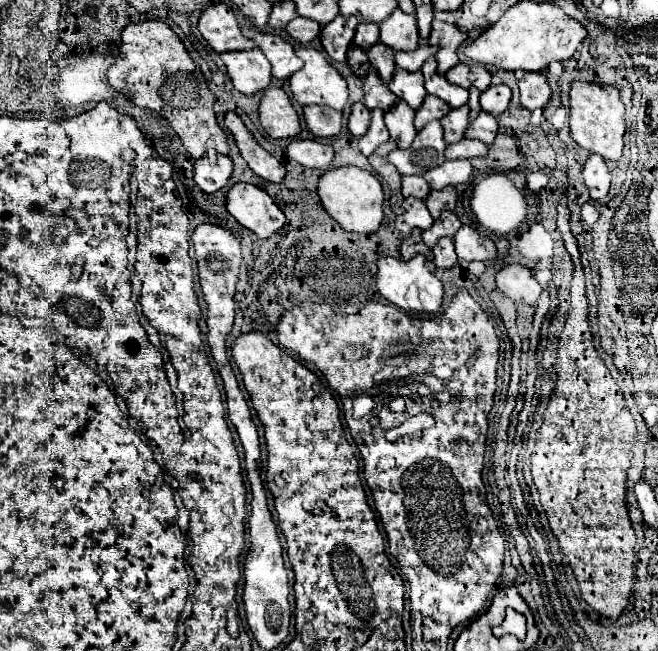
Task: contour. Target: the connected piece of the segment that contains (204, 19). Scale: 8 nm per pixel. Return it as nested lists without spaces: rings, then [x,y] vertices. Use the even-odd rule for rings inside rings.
[[[213,3],[207,7],[199,17],[197,29],[217,53],[247,51],[255,47],[251,39],[243,37],[231,7],[225,3]]]

